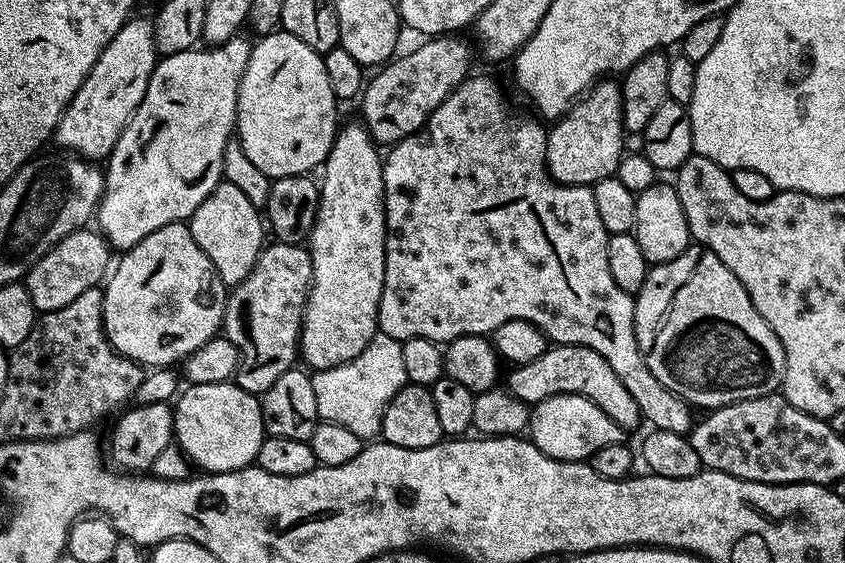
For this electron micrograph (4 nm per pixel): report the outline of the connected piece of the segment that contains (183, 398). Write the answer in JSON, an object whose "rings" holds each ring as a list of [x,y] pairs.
{"rings":[[[229,382],[227,384],[194,384],[184,389],[175,397],[174,400],[174,411],[172,414],[172,430],[174,433],[175,443],[179,444],[181,452],[184,453],[185,456],[188,457],[189,461],[193,465],[196,464],[201,473],[211,474],[214,472],[233,472],[234,470],[238,470],[239,468],[247,468],[249,465],[255,461],[256,455],[258,454],[258,450],[262,446],[262,442],[265,438],[264,431],[264,423],[262,422],[262,410],[260,409],[260,400],[257,399],[253,393],[247,392],[246,390],[242,390],[235,384],[235,382]]]}

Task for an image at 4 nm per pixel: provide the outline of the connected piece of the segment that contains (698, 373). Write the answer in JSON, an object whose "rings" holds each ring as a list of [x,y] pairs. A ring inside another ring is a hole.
{"rings":[[[690,246],[678,258],[667,260],[664,264],[651,265],[642,290],[635,293],[634,299],[636,302],[634,322],[636,323],[637,337],[644,340],[646,336],[652,336],[652,341],[646,344],[644,352],[644,361],[646,366],[650,366],[650,374],[654,374],[654,378],[658,378],[658,382],[662,382],[662,386],[666,386],[670,391],[681,396],[683,400],[688,401],[689,405],[695,406],[697,409],[699,409],[698,407],[706,408],[705,410],[718,409],[726,407],[727,404],[738,403],[740,400],[758,399],[759,396],[770,395],[783,385],[784,351],[782,342],[778,342],[778,334],[774,334],[774,330],[770,330],[766,318],[762,318],[762,314],[758,314],[750,294],[746,294],[746,286],[742,286],[742,282],[738,282],[738,278],[734,278],[734,274],[730,274],[730,270],[722,262],[722,258],[718,258],[718,254],[700,246]]]}

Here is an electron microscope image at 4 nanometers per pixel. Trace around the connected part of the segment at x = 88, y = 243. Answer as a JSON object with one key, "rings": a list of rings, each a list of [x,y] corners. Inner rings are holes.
{"rings":[[[88,226],[77,228],[68,236],[63,236],[28,272],[26,287],[30,294],[30,302],[34,302],[37,313],[62,310],[62,306],[74,302],[78,294],[97,287],[109,275],[110,245],[99,231],[92,229],[91,232],[90,229]]]}

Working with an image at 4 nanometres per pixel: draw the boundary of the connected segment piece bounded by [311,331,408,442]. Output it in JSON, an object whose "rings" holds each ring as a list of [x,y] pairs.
{"rings":[[[377,331],[366,350],[358,354],[358,358],[333,368],[313,371],[311,377],[320,420],[346,426],[346,430],[358,434],[364,442],[381,435],[380,427],[386,406],[392,401],[394,394],[398,394],[398,390],[402,390],[408,383],[401,341],[390,338],[381,331]]]}

